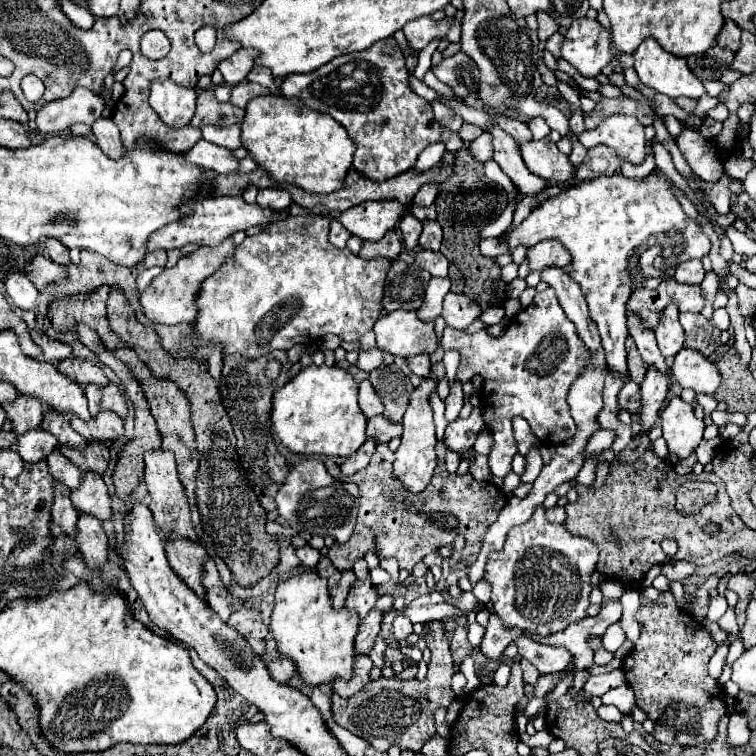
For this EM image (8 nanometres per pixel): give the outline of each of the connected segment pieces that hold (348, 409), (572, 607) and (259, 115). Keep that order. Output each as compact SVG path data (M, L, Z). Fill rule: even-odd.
M308 365L274 393L272 431L294 453L350 457L366 441L366 417L358 407L358 383L338 365Z
M540 505L526 523L512 527L508 531L502 551L490 553L482 581L486 581L492 587L492 605L494 611L504 621L504 625L528 629L536 635L552 635L556 631L566 629L568 623L586 617L586 609L590 607L588 597L592 591L590 577L596 569L596 561L598 561L596 543L588 537L568 533L564 525L550 523L544 515L544 507Z
M272 93L254 97L246 105L246 117L242 121L242 143L250 151L254 161L266 171L270 171L274 179L278 179L280 183L298 185L310 193L330 193L342 189L354 155L354 143L350 143L346 129L338 121L334 121L330 115L312 111L300 99L286 99Z

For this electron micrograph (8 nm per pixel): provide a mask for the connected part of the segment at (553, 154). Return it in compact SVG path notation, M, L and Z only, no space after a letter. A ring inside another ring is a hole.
M548 137L542 141L530 141L520 145L522 151L522 159L526 163L526 167L546 179L546 181L560 181L560 183L570 183L576 179L576 169L570 163L568 155L562 153L556 147L556 143L552 143Z

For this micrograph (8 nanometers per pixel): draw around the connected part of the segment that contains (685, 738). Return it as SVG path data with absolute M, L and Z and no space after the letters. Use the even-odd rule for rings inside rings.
M662 593L656 605L638 609L636 619L644 625L636 647L624 657L624 673L636 695L636 705L652 721L660 721L668 709L668 723L654 723L652 737L658 743L700 747L718 735L718 721L726 715L726 699L720 683L708 675L708 661L718 643L700 621L682 611L670 593Z

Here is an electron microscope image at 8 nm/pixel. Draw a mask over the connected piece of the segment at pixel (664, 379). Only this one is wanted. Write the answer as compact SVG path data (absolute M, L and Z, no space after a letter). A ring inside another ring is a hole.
M648 367L646 377L640 385L640 391L642 391L642 409L640 409L642 433L646 433L654 427L658 413L664 407L668 389L670 389L670 375L660 373L656 367Z

